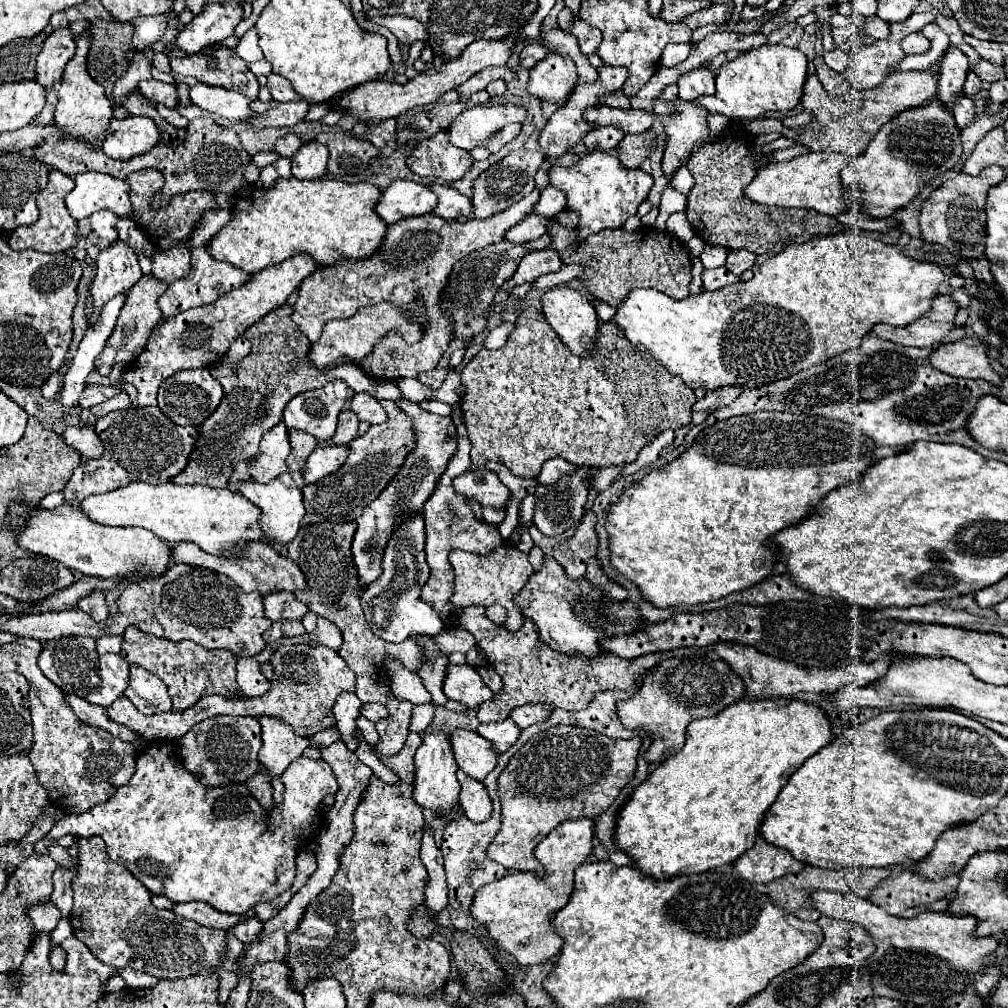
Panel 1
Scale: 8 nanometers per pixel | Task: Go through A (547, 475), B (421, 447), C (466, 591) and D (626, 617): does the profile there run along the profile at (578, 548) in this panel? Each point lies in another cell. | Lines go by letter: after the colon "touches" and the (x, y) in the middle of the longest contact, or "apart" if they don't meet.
A: apart
B: apart
C: apart
D: touches (564, 570)

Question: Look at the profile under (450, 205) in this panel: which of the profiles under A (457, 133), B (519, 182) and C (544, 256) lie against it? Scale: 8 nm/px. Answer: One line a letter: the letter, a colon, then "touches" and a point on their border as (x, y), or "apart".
A: apart
B: touches (472, 206)
C: apart

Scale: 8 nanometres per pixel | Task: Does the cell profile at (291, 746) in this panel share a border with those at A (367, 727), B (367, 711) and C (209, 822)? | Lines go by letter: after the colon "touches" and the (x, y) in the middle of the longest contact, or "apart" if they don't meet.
A: apart
B: apart
C: touches (290, 763)

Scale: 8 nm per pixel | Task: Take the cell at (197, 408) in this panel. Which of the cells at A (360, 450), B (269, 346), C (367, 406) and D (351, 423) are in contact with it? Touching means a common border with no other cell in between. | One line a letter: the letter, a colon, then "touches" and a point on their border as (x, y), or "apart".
A: apart
B: touches (211, 413)
C: apart
D: apart

